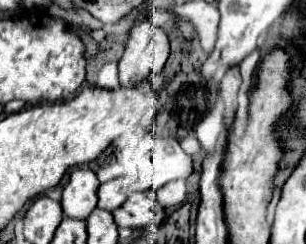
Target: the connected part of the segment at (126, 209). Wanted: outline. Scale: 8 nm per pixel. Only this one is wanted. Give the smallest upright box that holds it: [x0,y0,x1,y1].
[112,190,164,228]

